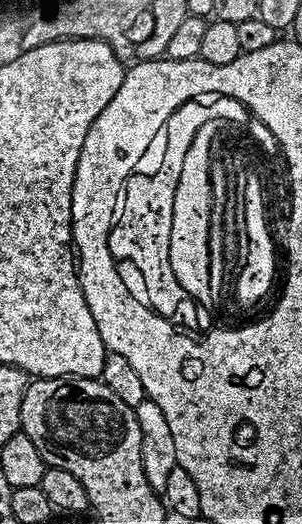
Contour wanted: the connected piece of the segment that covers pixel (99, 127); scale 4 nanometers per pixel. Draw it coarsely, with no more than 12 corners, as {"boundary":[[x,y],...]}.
{"boundary":[[198,59],[138,61],[96,115],[74,176],[84,299],[127,297],[107,252],[118,181]]}

